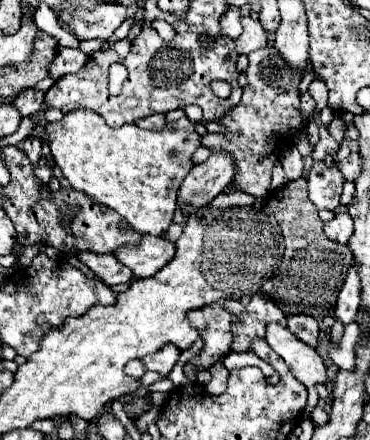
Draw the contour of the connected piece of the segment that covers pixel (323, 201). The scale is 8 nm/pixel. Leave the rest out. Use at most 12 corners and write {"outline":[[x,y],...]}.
{"outline":[[314,162],[308,198],[318,210],[338,210],[344,176]]}

